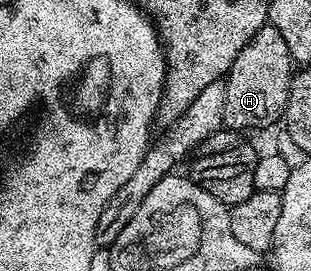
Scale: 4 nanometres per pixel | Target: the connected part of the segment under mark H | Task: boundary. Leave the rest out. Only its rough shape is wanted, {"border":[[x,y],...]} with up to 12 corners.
{"border":[[266,24],[223,79],[224,126],[284,117],[294,63]]}

